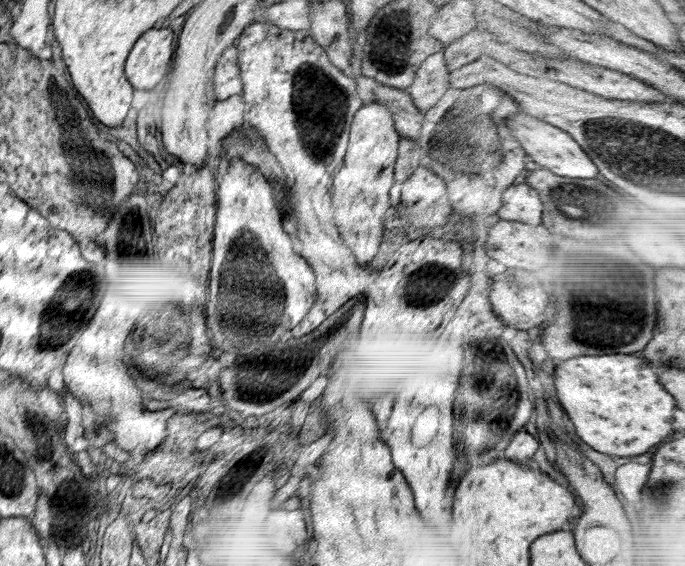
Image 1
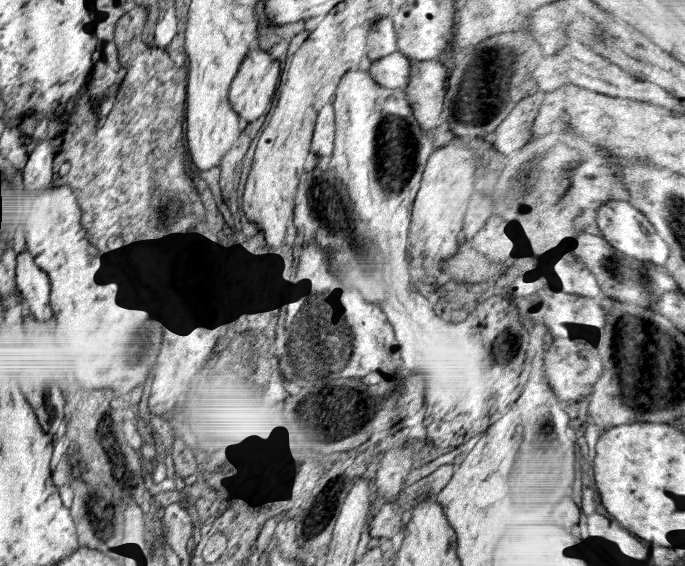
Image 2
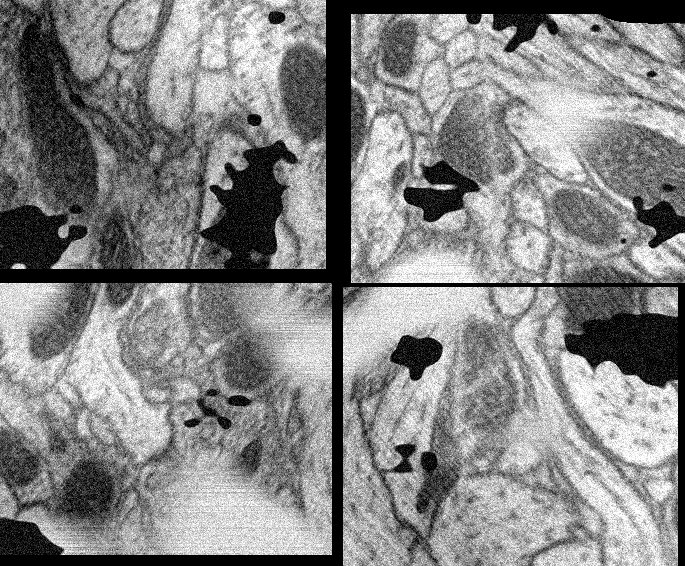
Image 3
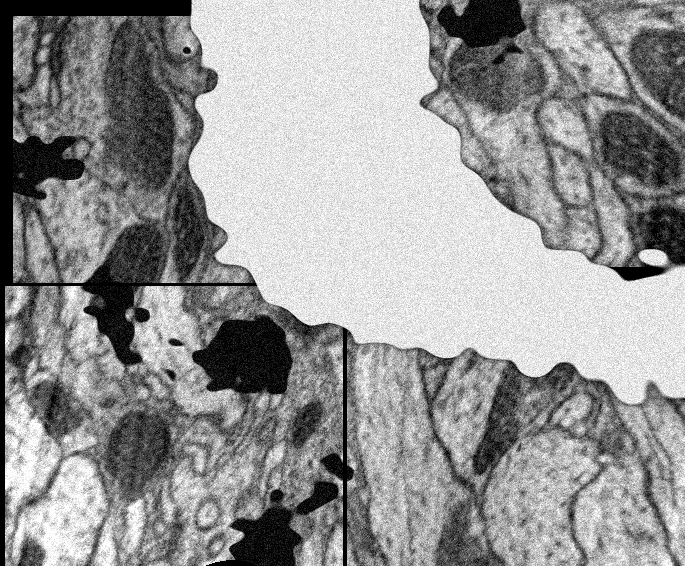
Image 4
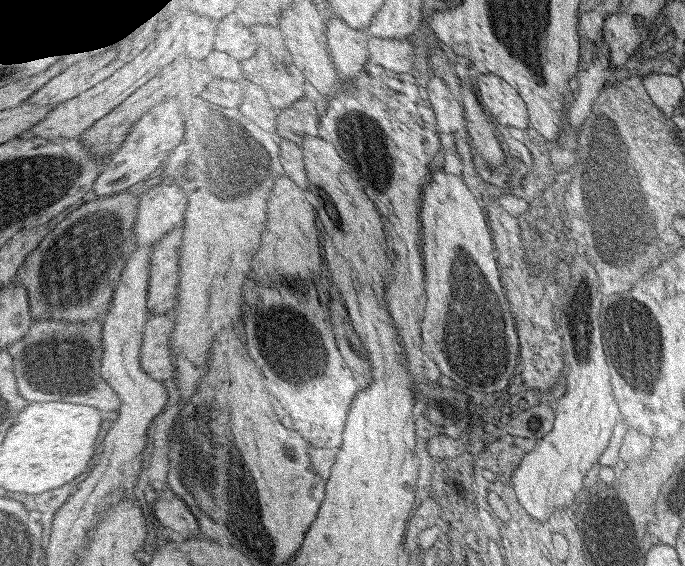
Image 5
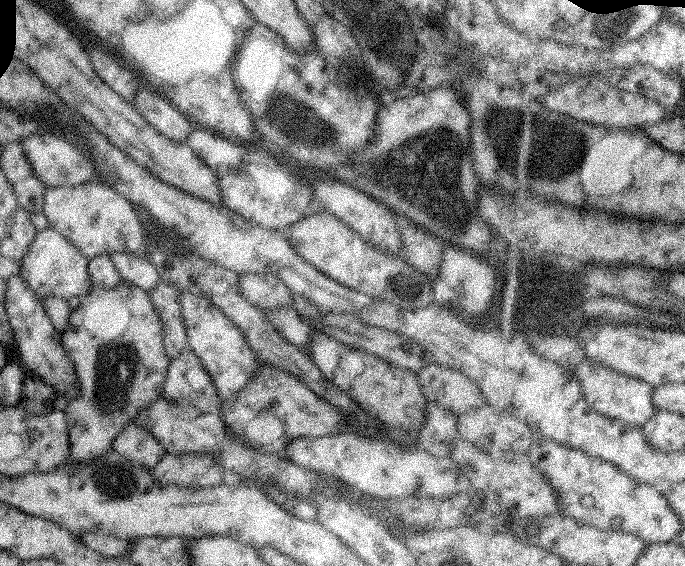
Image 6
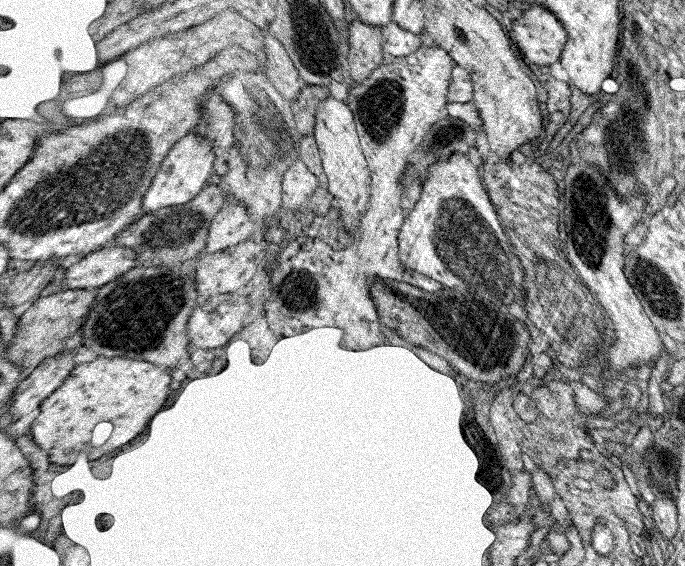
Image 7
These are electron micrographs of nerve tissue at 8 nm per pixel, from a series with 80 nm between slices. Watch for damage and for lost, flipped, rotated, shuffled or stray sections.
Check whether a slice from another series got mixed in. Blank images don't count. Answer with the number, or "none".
6

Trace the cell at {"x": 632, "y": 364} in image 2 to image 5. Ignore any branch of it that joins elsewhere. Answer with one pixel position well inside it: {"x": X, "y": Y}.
{"x": 56, "y": 368}

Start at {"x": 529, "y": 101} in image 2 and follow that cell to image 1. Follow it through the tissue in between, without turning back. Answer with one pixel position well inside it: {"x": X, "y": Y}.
{"x": 430, "y": 82}

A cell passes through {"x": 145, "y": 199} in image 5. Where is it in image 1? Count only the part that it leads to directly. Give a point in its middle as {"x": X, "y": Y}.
{"x": 522, "y": 204}

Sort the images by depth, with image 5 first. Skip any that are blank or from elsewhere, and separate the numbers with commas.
5, 4, 3, 1, 7, 2

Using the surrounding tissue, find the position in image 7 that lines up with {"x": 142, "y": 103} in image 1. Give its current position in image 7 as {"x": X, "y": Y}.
{"x": 559, "y": 77}

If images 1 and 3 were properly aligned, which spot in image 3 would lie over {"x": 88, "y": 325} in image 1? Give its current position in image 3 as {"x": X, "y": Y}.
{"x": 85, "y": 325}

